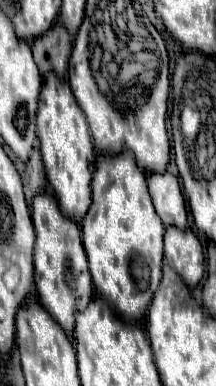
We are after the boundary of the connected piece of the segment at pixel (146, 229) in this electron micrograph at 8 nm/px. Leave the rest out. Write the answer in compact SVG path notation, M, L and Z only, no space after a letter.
M130 151L97 158L92 177L92 205L82 219L82 241L88 253L90 275L104 299L124 321L146 315L162 279L164 223L156 215L144 171Z

